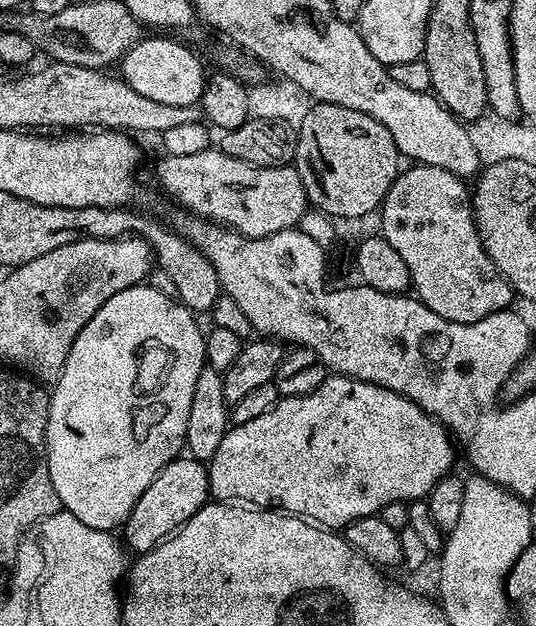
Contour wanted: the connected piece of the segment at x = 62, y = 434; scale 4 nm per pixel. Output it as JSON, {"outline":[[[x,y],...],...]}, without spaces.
{"outline":[[[140,284],[133,288],[125,288],[125,292],[117,292],[117,296],[105,300],[101,308],[81,328],[77,340],[73,340],[73,348],[69,348],[69,360],[65,360],[65,368],[61,376],[53,384],[50,391],[51,407],[49,408],[49,420],[47,421],[47,463],[49,464],[49,480],[53,480],[53,488],[57,488],[59,505],[66,513],[77,516],[81,524],[89,524],[94,530],[115,532],[127,521],[129,512],[133,512],[133,504],[141,500],[145,488],[157,480],[161,468],[169,464],[174,458],[184,453],[187,441],[187,425],[189,424],[189,408],[193,405],[193,387],[197,385],[197,376],[207,366],[207,343],[204,331],[199,331],[199,322],[194,313],[188,310],[182,302],[175,298],[165,296],[157,288],[150,284]]]}

